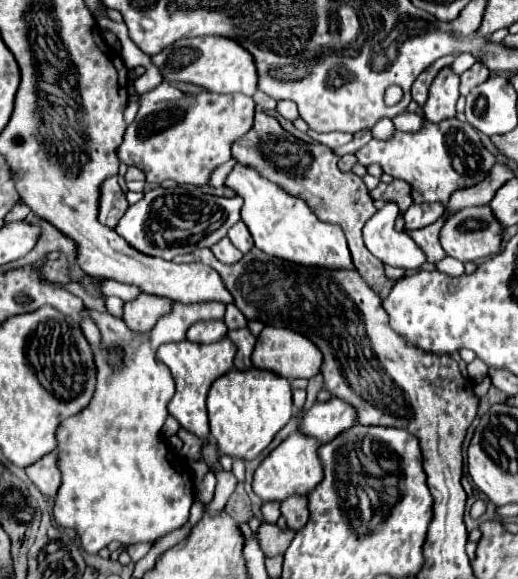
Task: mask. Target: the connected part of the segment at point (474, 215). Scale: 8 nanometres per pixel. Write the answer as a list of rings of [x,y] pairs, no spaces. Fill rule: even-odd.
[[[472,206],[466,210],[460,210],[458,214],[450,216],[440,232],[440,244],[446,250],[448,256],[460,260],[460,262],[470,262],[478,258],[488,258],[500,252],[500,242],[502,242],[502,224],[494,218],[494,212],[490,206]]]

